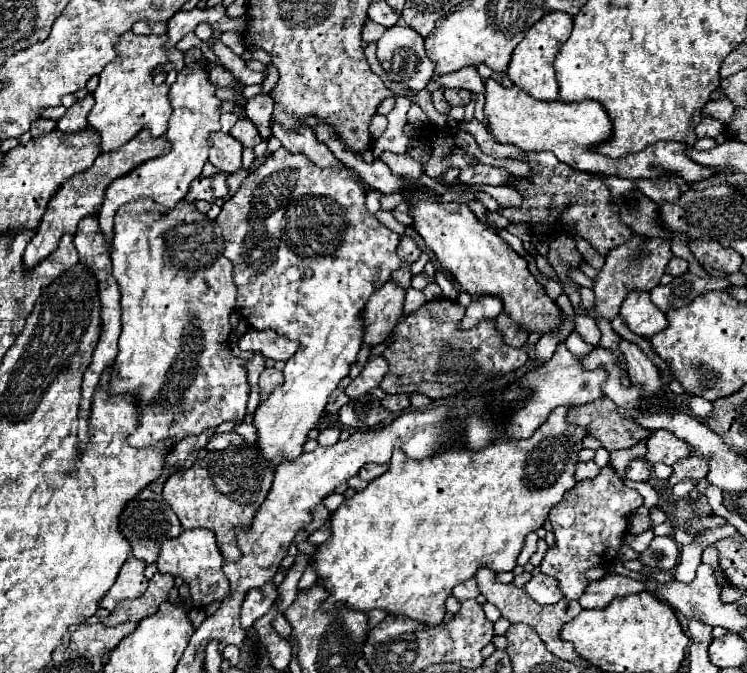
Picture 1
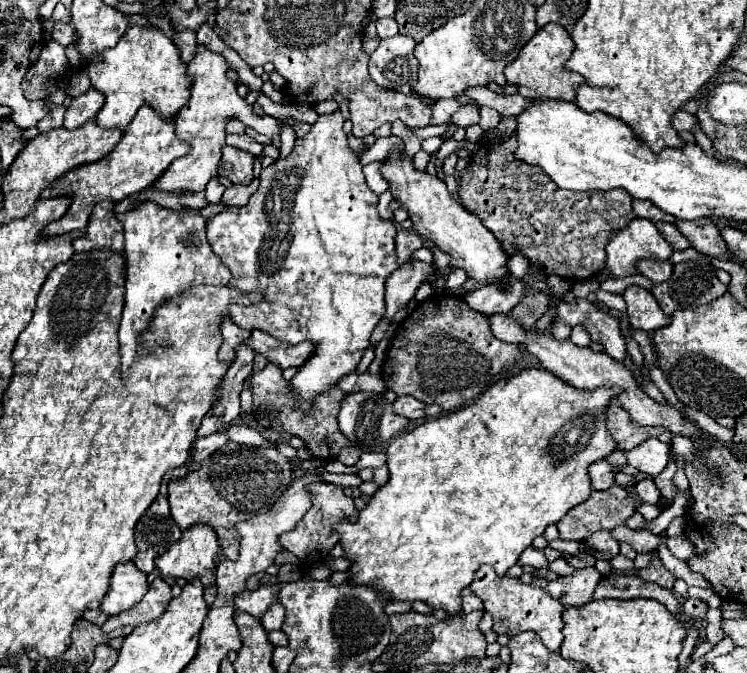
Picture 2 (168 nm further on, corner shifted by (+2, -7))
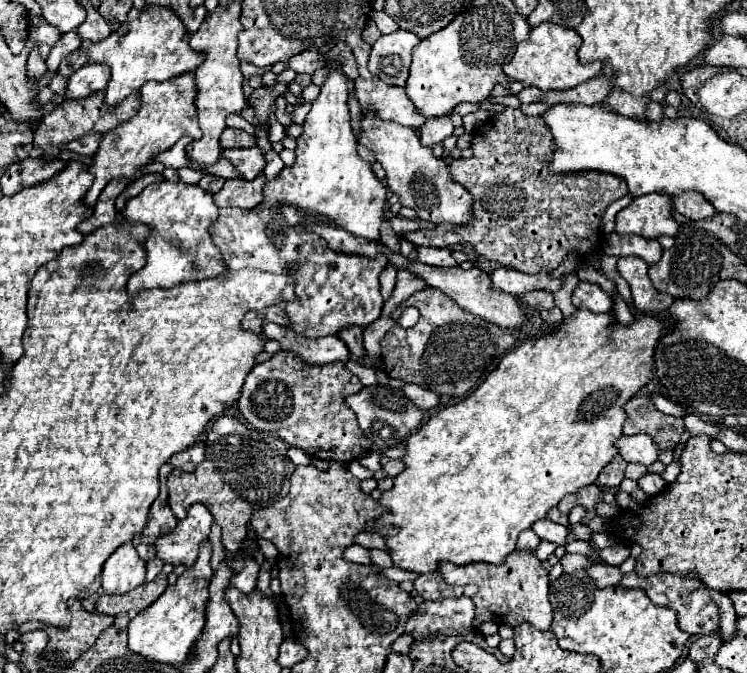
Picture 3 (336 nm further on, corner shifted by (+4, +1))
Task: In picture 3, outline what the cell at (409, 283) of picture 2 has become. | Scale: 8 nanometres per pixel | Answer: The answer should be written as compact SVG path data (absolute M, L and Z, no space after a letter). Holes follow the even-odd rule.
M418 247L418 261L434 267L456 267L458 263L452 257L452 249L440 247Z

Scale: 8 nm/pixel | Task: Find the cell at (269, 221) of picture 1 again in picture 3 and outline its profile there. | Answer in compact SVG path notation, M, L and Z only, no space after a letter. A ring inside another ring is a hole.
M328 65L326 81L320 87L320 95L312 101L312 109L304 121L304 133L298 137L296 147L296 163L292 167L282 169L280 177L274 181L266 181L264 187L264 203L260 203L254 209L220 209L220 215L216 223L212 225L212 241L222 251L226 267L230 271L236 271L236 267L296 267L294 275L298 277L296 283L296 301L286 303L286 313L290 319L290 329L294 329L300 335L310 338L320 338L326 335L334 335L350 325L370 325L374 319L380 317L384 297L380 295L380 283L378 277L386 267L386 257L378 255L376 259L360 257L360 255L346 255L336 253L326 247L326 243L314 235L312 231L304 229L304 223L326 223L330 227L346 229L354 235L362 235L366 239L378 241L380 239L380 223L384 221L384 203L386 203L386 187L384 183L374 175L372 165L364 161L356 151L356 135L350 125L350 111L348 111L348 77L338 71L336 67ZM300 209L320 213L326 219L318 217L304 217Z

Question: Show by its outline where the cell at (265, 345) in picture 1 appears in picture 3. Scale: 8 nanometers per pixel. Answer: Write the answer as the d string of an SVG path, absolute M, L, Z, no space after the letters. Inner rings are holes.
M264 323L262 329L264 329L266 337L278 341L284 347L284 351L292 351L292 353L300 355L306 363L326 365L326 363L334 363L334 361L346 363L350 359L350 351L338 335L310 339L306 335L292 331L290 327L282 327L276 323Z

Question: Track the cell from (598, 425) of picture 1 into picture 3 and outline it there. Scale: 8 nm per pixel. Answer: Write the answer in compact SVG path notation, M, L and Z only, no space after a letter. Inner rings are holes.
M648 395L630 399L624 411L628 413L628 419L624 423L624 435L646 433L656 439L656 447L660 451L674 451L680 443L682 433L686 431L682 419L658 411Z

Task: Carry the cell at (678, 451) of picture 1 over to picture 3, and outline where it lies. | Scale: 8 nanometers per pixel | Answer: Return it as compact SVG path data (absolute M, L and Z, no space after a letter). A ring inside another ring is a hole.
M650 435L620 437L616 443L616 449L626 463L642 463L642 465L650 467L658 459L658 449L652 443Z

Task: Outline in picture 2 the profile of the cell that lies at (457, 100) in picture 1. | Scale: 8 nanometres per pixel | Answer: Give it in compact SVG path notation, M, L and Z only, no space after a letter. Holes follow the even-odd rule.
M466 103L466 105L462 105L454 115L452 115L452 123L456 123L458 127L468 127L468 125L474 125L474 123L478 123L478 105L474 105L474 103Z

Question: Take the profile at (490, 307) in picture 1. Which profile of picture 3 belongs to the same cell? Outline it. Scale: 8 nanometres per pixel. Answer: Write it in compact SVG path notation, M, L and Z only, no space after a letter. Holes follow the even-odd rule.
M496 269L492 275L492 287L510 295L522 295L536 289L546 289L550 293L556 293L564 285L564 277L550 277L550 273L514 273L512 269Z

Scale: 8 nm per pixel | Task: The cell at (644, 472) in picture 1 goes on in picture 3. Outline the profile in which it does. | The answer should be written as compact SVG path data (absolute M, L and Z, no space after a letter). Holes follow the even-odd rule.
M646 473L640 481L638 481L640 489L648 495L656 495L658 491L662 491L666 487L666 481L662 479L662 475L654 475L654 473Z

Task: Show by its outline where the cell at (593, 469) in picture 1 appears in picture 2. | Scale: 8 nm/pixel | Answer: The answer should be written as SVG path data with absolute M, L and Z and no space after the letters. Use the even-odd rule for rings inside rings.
M596 461L592 467L588 467L592 489L608 489L614 485L614 473L608 461Z

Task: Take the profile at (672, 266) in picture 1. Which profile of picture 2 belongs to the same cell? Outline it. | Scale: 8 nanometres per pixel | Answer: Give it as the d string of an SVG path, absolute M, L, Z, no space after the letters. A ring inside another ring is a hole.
M640 261L640 273L652 279L654 283L664 283L672 275L672 261Z

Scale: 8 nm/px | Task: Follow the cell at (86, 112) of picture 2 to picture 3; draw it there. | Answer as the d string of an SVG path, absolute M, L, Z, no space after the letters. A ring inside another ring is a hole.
M86 63L78 71L72 73L68 81L68 99L82 99L86 95L92 95L96 91L104 91L106 83L110 79L110 67L102 63Z

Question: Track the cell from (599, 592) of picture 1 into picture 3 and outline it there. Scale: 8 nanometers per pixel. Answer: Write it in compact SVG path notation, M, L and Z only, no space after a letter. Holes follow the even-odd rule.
M662 571L658 575L640 577L636 573L628 573L628 575L622 577L620 585L628 587L628 589L642 589L652 599L652 603L674 609L678 613L678 625L680 625L680 629L686 631L692 637L716 633L716 629L720 627L720 609L712 601L712 597L708 595L708 587L702 585L702 581L698 579L698 575L674 575L674 573L668 573L668 571L664 573Z

